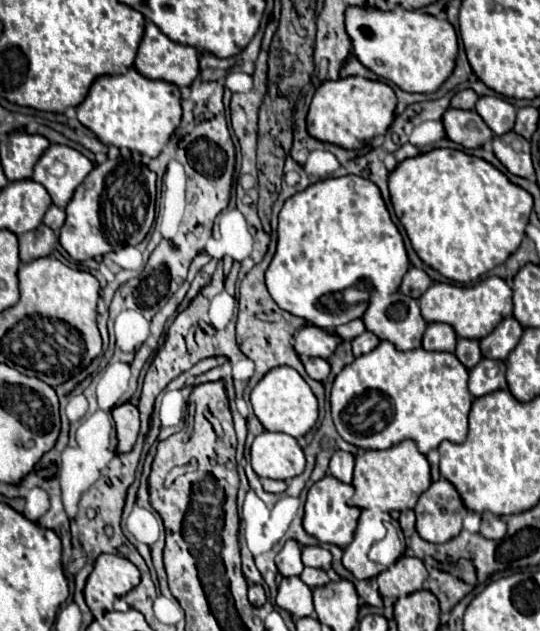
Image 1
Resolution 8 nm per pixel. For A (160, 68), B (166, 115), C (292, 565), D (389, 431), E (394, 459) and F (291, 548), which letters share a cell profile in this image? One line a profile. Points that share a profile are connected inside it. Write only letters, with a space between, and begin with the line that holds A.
A
B
C F
D
E

